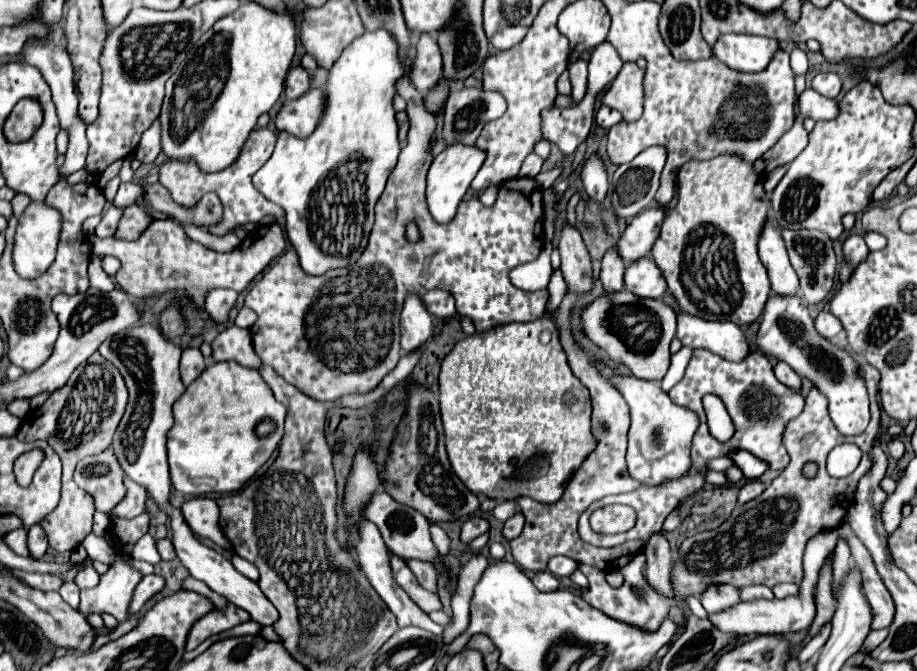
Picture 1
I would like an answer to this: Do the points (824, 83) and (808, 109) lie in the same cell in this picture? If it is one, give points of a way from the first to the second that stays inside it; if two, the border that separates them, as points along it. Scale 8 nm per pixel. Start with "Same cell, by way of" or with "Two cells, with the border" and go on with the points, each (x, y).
Two cells, with the border (811, 87), (814, 90), (816, 90), (816, 92), (819, 92), (822, 96), (825, 96), (826, 98), (836, 99)

